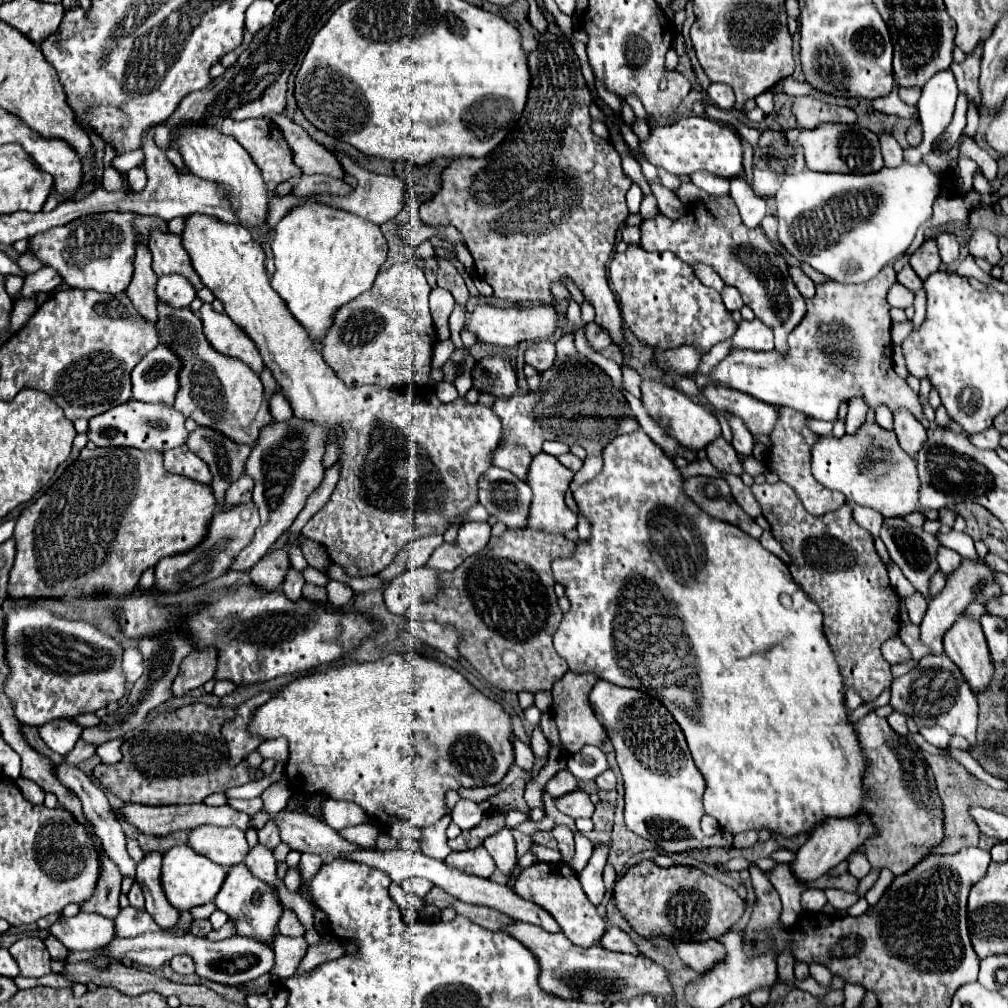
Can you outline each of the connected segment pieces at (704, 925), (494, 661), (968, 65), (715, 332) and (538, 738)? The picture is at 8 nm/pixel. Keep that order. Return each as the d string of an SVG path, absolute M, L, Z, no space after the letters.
M651 860L631 866L623 878L617 880L613 900L629 926L647 940L659 936L681 942L703 942L709 938L717 940L731 930L745 912L745 902L735 890L701 874L697 868L659 868Z
M525 528L525 530L505 530L503 536L491 538L489 544L487 544L481 552L469 556L457 570L453 570L453 572L439 572L439 582L441 582L441 584L439 584L437 598L433 598L433 600L421 604L419 616L421 616L421 620L435 620L435 622L439 622L439 624L453 624L453 628L457 628L457 632L461 632L461 638L463 638L463 640L461 640L461 648L459 648L461 656L463 656L485 680L489 680L495 688L499 688L499 690L511 690L511 692L527 690L527 692L531 692L531 694L535 694L535 692L539 692L539 690L551 690L553 684L555 684L557 680L561 680L561 676L569 670L567 664L565 664L565 660L563 660L563 658L555 652L555 648L553 648L553 632L557 630L557 626L559 626L563 614L561 614L561 610L559 610L559 606L557 606L557 596L555 596L555 592L553 592L555 580L553 580L553 574L551 574L551 562L557 560L557 556L571 556L571 554L573 554L573 548L575 548L575 544L569 542L563 534L533 532L533 530L529 530L529 528Z
M981 44L975 48L973 54L965 58L965 62L951 64L951 70L957 78L959 92L967 94L967 100L975 104L975 108L981 106L981 90L979 90L979 62L981 62Z
M628 245L625 252L613 255L609 276L613 290L619 296L625 326L651 348L679 348L687 342L701 348L701 352L709 352L711 346L731 338L737 330L737 322L731 318L731 312L727 312L721 296L713 292L713 288L705 288L693 274L693 268L673 252L647 252L640 245Z
M539 724L533 728L531 748L533 748L533 754L535 754L537 758L541 758L541 756L547 756L547 754L549 754L549 742L547 742L547 738L543 736L543 732L541 732L541 726L539 726Z

